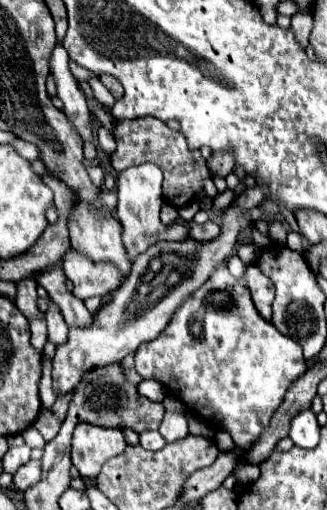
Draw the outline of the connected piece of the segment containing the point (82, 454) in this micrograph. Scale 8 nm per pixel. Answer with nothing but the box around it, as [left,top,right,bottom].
[71,423,127,479]

